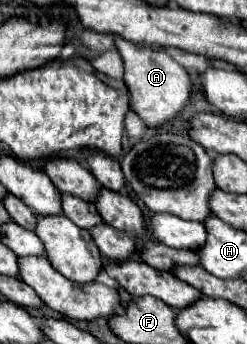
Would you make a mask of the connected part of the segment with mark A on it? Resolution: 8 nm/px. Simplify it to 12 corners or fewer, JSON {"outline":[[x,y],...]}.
{"outline":[[116,37],[130,107],[158,129],[190,99],[164,49]]}

